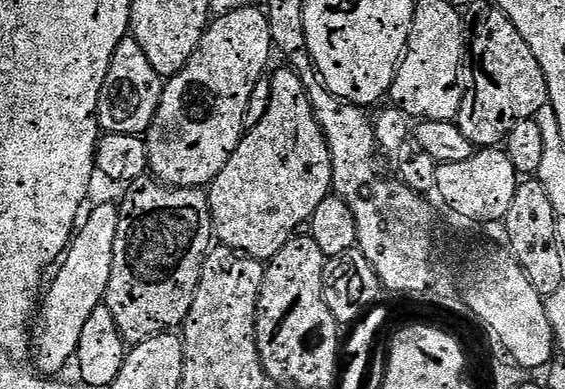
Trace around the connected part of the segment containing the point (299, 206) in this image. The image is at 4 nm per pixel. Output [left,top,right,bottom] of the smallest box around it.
[209,65,333,261]

